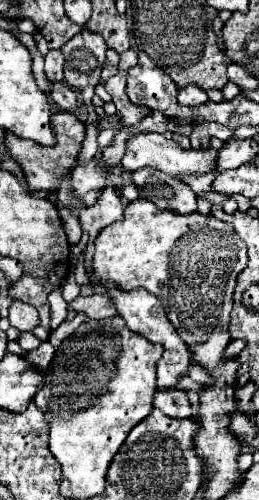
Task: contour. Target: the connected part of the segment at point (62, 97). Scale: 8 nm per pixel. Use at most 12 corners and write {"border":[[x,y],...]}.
{"border":[[52,82],[50,98],[66,112],[78,112],[76,94]]}

